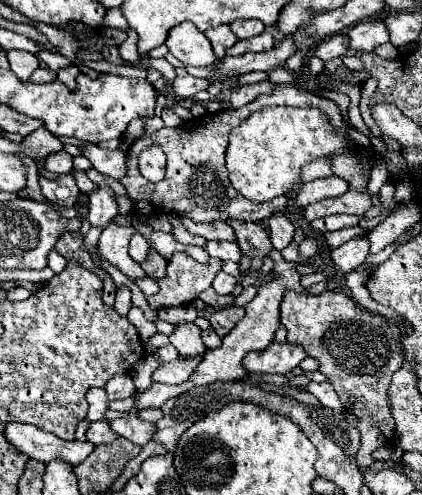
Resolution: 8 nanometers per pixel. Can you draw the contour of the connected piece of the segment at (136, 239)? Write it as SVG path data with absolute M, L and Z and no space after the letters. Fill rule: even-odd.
M135 233L131 239L131 247L129 247L129 255L133 257L133 261L141 263L145 261L145 257L149 255L149 243L141 237L141 233Z

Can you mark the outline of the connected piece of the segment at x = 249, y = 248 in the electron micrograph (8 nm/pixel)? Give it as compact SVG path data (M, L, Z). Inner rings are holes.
M227 221L237 235L237 245L243 255L251 259L265 259L269 257L273 245L267 231L259 223L243 223L243 221Z

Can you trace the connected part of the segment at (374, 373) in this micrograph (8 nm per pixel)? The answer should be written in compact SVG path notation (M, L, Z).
M287 291L281 303L281 323L287 329L287 343L303 345L305 353L319 361L319 371L333 385L345 413L357 417L357 429L361 433L357 465L373 465L373 451L395 439L387 387L391 383L391 375L399 371L405 361L401 349L401 329L385 317L373 315L371 311L355 305L341 291L325 291L317 297Z

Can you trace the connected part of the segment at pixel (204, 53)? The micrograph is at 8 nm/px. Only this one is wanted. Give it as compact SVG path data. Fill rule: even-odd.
M187 21L179 23L169 31L165 45L169 47L169 53L185 65L209 67L217 59L209 39L197 27L193 27L193 23Z

